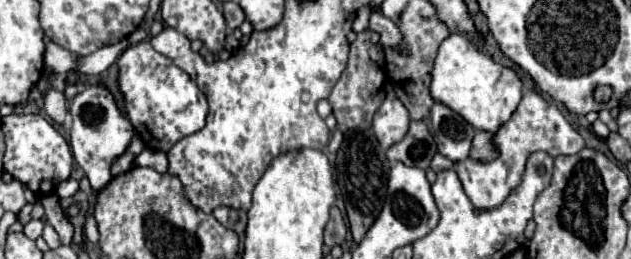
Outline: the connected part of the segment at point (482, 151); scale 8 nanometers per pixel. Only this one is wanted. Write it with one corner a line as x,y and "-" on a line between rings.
479,131
473,138
470,157
481,161
492,161
495,159
499,153
495,151
495,147
492,144
493,135
494,133

